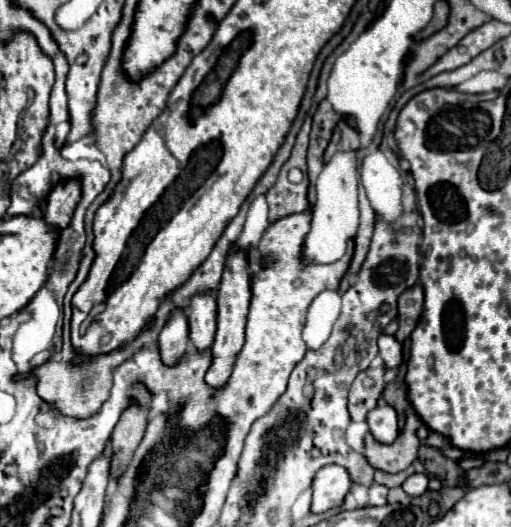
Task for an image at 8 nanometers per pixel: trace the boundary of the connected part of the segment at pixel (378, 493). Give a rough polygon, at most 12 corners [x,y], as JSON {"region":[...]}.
{"region":[[373,483],[369,487],[369,505],[387,503],[387,487]]}

